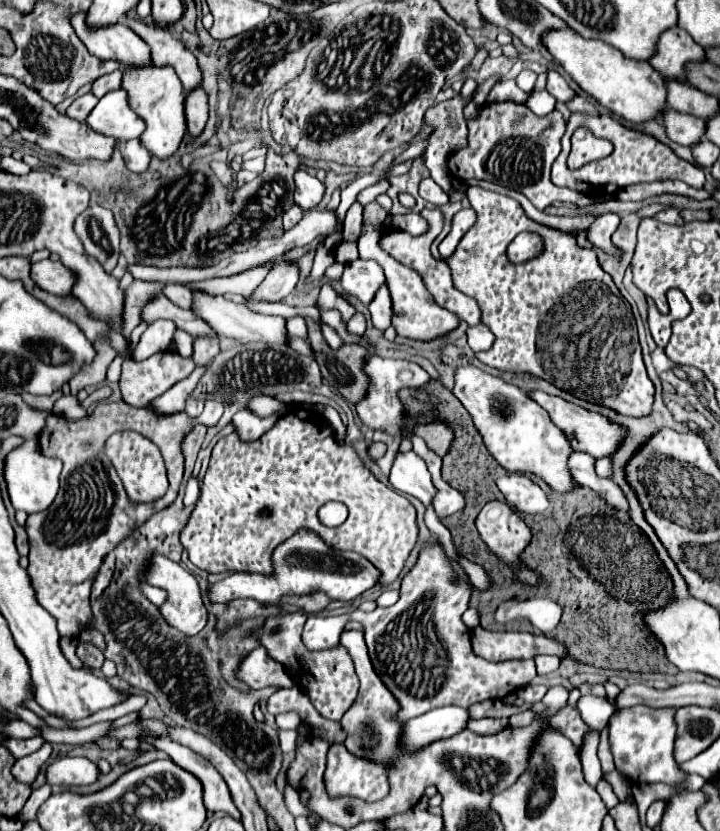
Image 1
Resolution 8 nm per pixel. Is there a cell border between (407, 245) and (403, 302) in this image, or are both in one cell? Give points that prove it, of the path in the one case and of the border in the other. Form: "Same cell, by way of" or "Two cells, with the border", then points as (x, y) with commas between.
Two cells, with the border (388, 229), (383, 232), (380, 239), (381, 246), (392, 257), (398, 259), (399, 262), (418, 271), (436, 303), (457, 315), (459, 320)

